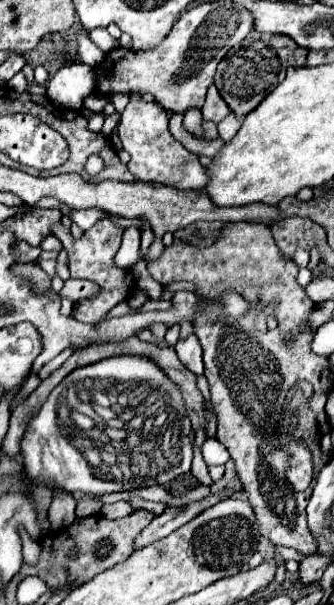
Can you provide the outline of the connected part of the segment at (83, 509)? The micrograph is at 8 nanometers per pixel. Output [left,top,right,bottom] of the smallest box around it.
[75,495,103,519]

